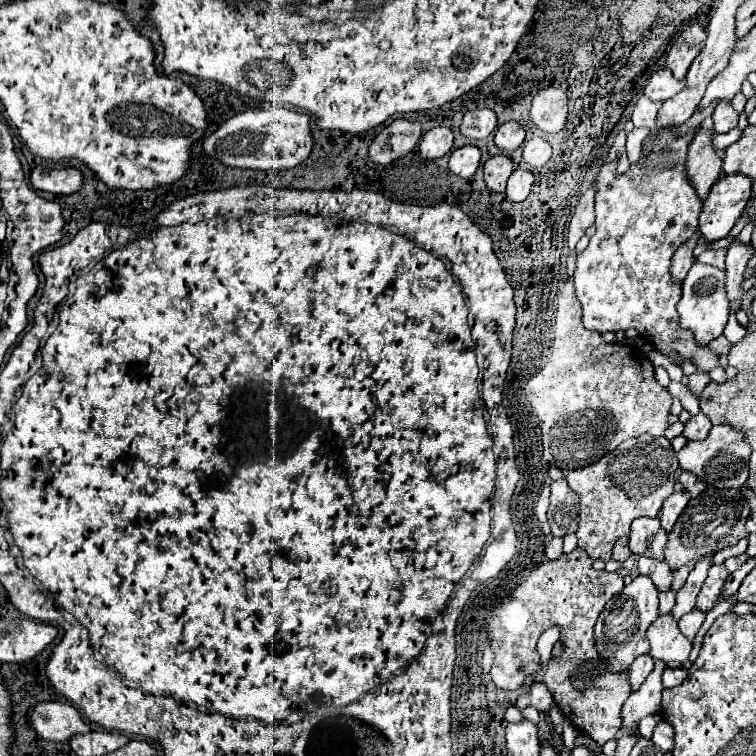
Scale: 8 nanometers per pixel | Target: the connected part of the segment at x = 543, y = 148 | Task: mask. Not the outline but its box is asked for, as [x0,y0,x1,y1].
[523,137,551,167]

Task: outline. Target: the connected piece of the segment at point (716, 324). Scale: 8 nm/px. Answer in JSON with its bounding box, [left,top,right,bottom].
[677,263,729,345]

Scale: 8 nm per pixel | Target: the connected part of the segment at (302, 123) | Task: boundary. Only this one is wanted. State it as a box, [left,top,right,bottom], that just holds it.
[203,109,313,171]

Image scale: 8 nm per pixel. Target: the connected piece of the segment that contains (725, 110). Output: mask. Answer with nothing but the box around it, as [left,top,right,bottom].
[713,101,739,133]

